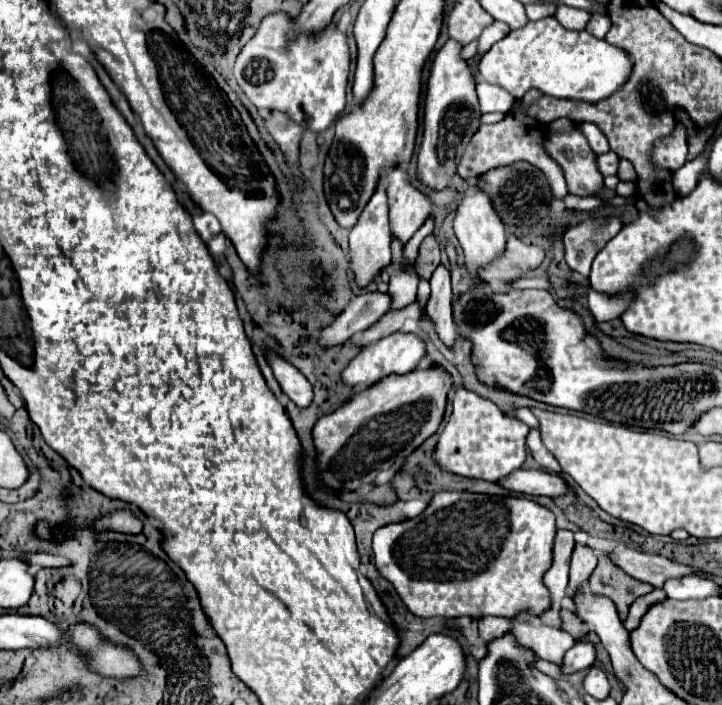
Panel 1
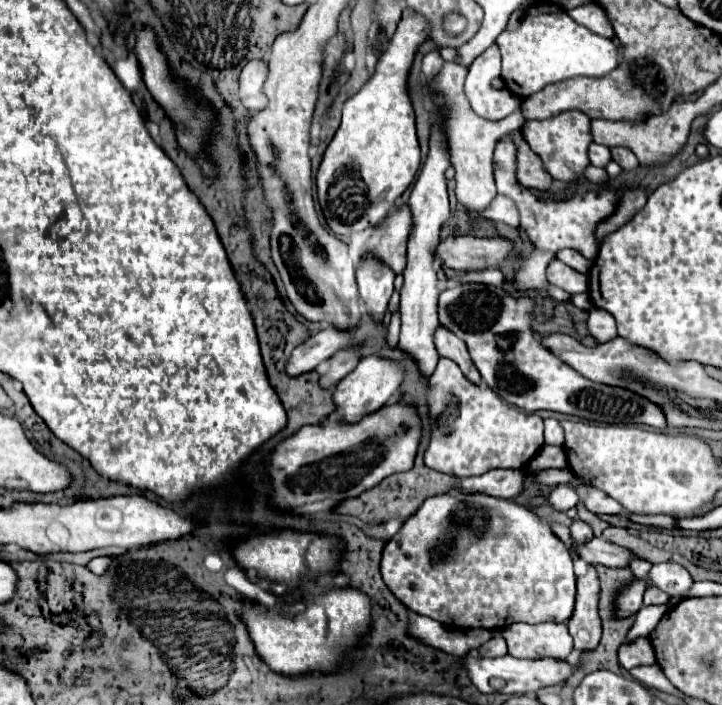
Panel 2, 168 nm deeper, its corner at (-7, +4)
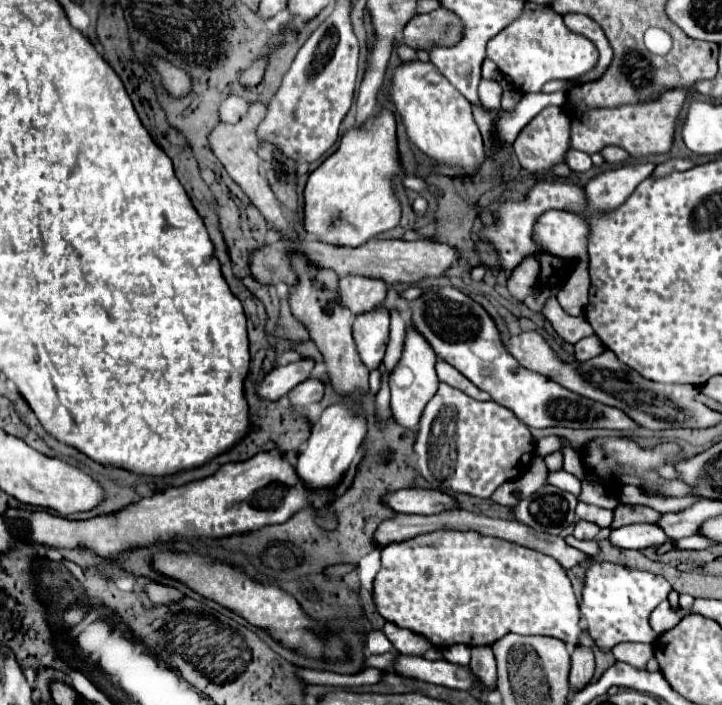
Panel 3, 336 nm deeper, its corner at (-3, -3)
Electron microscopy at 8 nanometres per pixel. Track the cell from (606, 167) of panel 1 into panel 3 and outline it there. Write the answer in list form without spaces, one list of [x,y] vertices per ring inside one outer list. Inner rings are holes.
[[[570,149],[568,155],[566,155],[566,163],[572,171],[576,173],[584,173],[592,167],[592,159],[588,153],[582,153],[582,151],[576,151],[576,149]]]

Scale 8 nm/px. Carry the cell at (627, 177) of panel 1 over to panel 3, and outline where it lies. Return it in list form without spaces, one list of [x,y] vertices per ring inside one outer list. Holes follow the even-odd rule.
[[[606,147],[606,149],[602,149],[600,151],[602,153],[602,157],[606,159],[606,163],[622,163],[622,161],[626,161],[630,155],[624,151],[624,149],[620,149],[620,147]]]

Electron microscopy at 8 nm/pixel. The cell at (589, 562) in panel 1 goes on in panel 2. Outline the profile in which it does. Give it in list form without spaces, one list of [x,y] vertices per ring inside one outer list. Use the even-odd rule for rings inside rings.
[[[588,566],[586,576],[578,578],[576,608],[568,620],[570,636],[574,638],[574,650],[594,650],[600,642],[602,626],[598,616],[598,576],[594,566]]]

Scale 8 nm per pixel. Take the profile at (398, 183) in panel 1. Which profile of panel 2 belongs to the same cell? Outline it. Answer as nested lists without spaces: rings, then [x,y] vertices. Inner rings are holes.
[[[408,206],[394,208],[382,227],[357,232],[350,245],[351,256],[358,264],[362,258],[374,258],[390,266],[394,274],[402,274],[406,266],[406,242],[410,234],[412,216]]]

